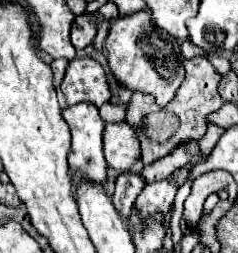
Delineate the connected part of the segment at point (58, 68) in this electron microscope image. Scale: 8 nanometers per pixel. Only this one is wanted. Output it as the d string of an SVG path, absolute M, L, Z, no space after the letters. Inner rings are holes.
M63 58L51 62L51 70L53 70L53 86L55 86L55 90L59 90L59 86L61 86L61 80L63 80L65 68L67 68L67 62L65 62Z

